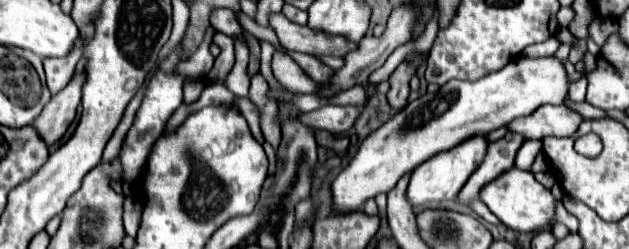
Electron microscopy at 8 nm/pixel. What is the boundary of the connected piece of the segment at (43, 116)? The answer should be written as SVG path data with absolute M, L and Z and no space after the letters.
M84 72L74 74L68 86L56 96L52 96L52 100L44 106L44 110L36 118L34 122L36 130L48 144L54 144L58 138L62 138L70 122L76 118L76 108L82 98L84 80L86 80Z

